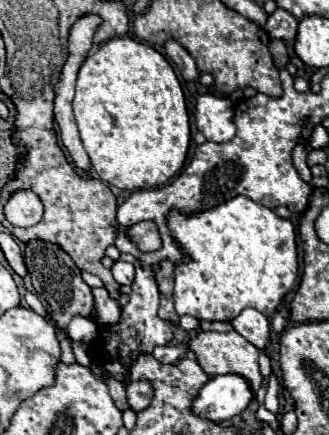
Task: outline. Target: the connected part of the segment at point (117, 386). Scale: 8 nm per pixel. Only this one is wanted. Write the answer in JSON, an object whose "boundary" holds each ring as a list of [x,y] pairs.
{"boundary":[[[107,379],[107,385],[109,385],[109,393],[115,401],[115,405],[125,411],[129,405],[127,405],[127,399],[125,399],[125,385],[121,381],[115,381],[115,379]]]}

